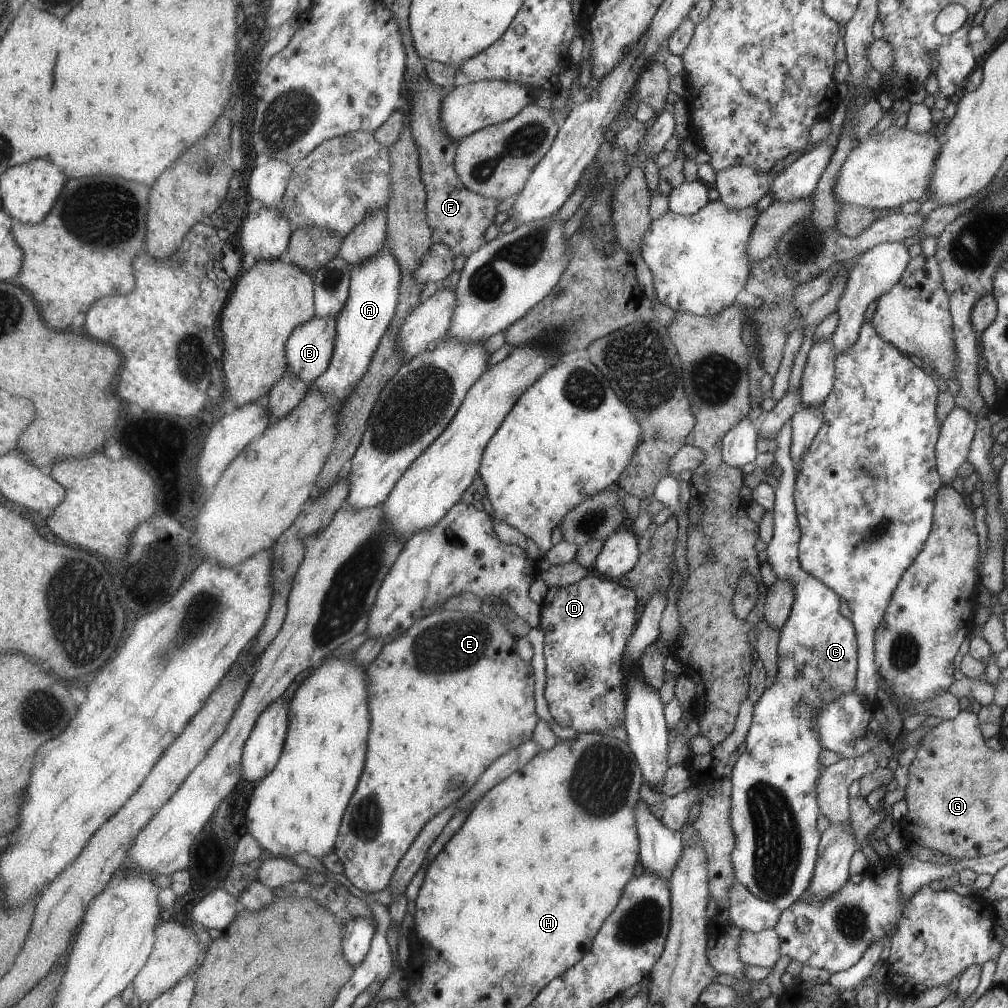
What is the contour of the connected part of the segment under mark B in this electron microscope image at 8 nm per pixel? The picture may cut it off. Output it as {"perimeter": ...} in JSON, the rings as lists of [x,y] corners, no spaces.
{"perimeter":[[[317,316],[297,327],[286,348],[289,370],[313,384],[331,366],[337,331],[336,318]]]}

